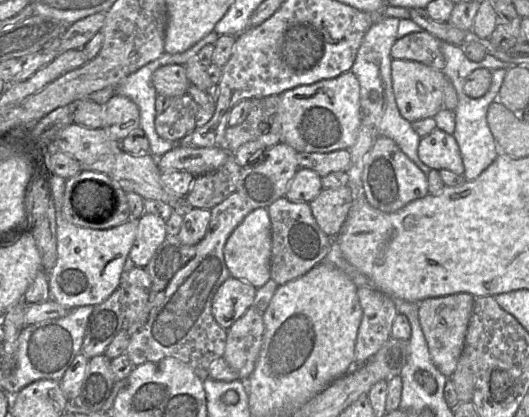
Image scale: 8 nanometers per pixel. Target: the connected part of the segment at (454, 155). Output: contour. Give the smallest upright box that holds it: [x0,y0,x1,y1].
[418,129,464,175]

